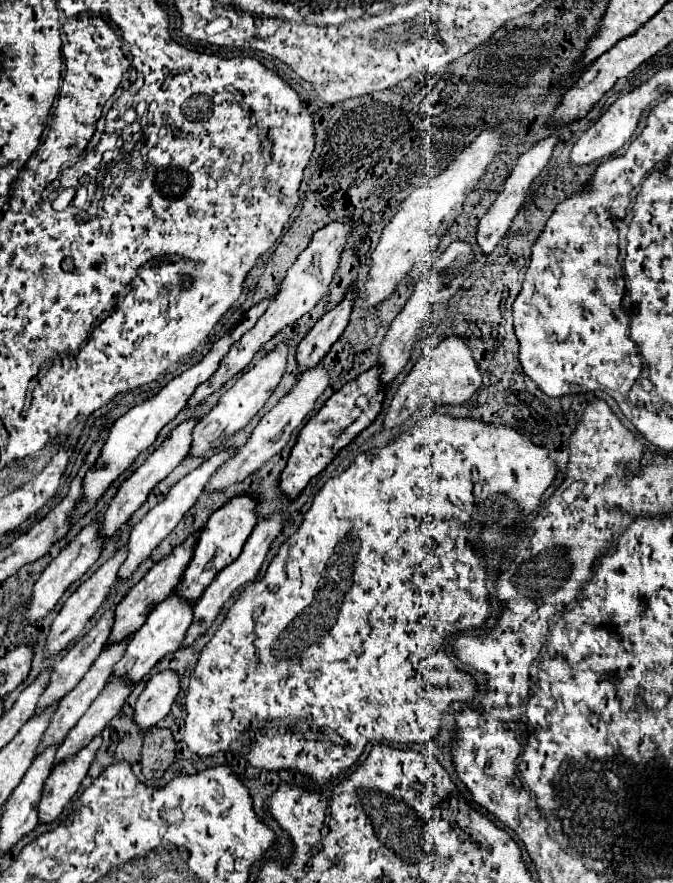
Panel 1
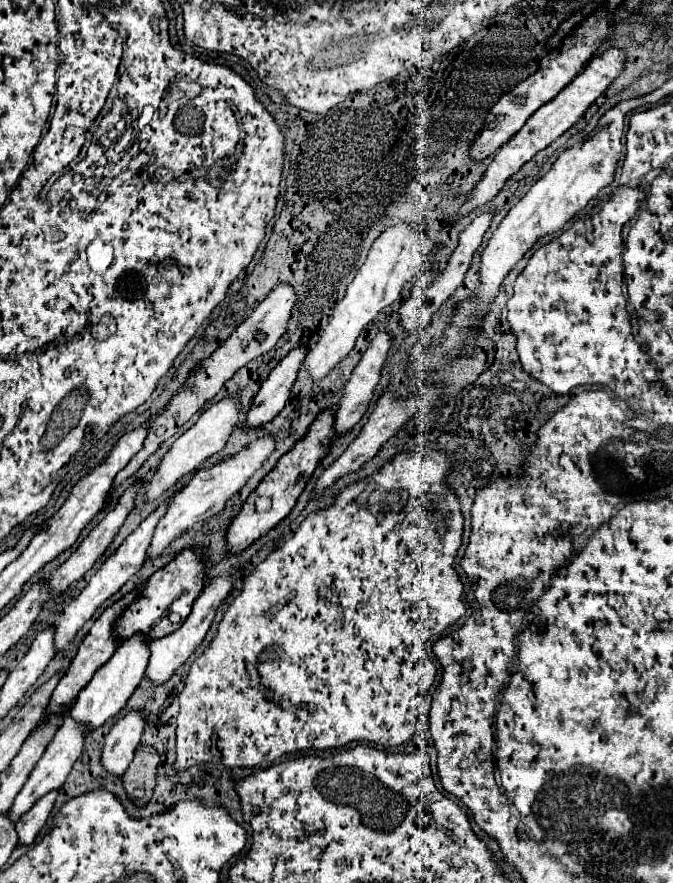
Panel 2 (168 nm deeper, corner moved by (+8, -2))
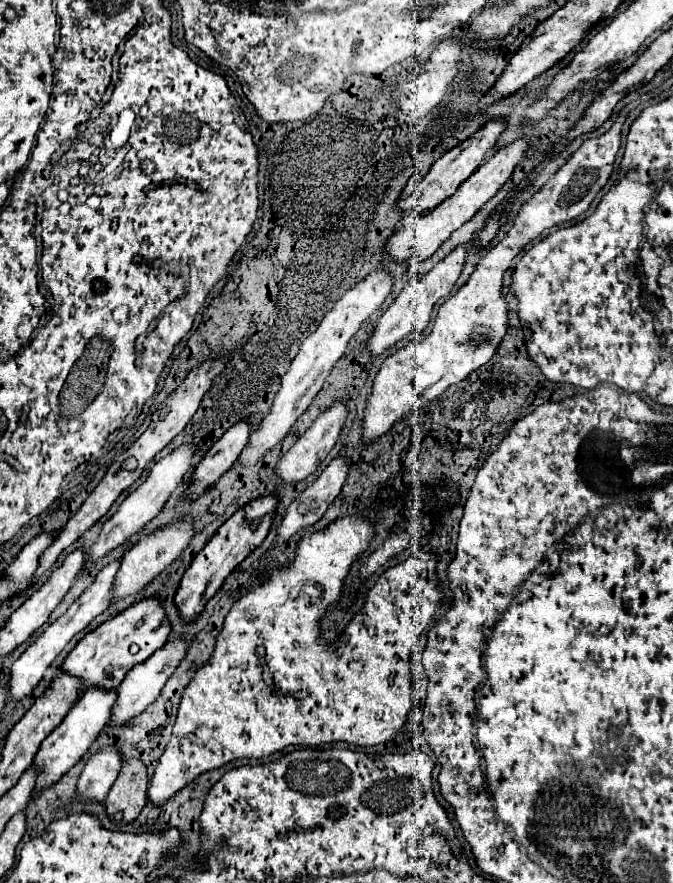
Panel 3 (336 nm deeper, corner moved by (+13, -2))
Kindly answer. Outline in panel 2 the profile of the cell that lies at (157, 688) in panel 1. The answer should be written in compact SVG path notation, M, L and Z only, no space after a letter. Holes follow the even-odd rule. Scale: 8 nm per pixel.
M131 712L125 718L121 718L105 736L101 766L111 776L121 776L127 770L127 766L133 760L135 748L139 746L143 730L145 730L145 716L139 712Z

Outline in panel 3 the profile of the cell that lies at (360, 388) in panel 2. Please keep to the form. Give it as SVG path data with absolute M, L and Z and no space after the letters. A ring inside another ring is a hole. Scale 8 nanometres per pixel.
M338 400L338 402L334 402L334 406L330 406L328 410L324 410L316 418L316 422L298 438L298 442L282 456L282 460L276 466L278 478L282 478L282 482L290 484L290 482L300 482L308 474L312 474L318 468L318 464L326 458L326 454L334 448L334 444L338 442L338 436L340 436L340 432L344 428L346 416L348 416L348 404L344 400Z

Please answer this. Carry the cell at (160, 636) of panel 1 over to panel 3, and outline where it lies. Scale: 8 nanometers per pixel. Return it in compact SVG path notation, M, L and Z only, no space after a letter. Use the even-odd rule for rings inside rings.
M88 688L88 692L84 692L84 696L80 696L80 700L74 702L64 722L42 742L36 754L34 766L40 770L40 776L36 780L36 792L60 780L60 776L66 774L88 752L92 740L108 724L108 716L112 714L112 704L116 704L116 692L104 692L104 688Z

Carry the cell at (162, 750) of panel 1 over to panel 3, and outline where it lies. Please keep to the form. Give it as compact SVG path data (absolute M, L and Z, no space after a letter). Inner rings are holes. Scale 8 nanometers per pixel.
M126 760L122 770L106 796L106 814L116 820L118 826L132 822L146 804L148 772L142 760Z

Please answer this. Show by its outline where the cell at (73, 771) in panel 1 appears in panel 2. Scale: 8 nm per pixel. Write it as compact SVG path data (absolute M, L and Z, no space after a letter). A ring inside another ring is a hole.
M49 792L45 794L41 800L37 800L33 804L33 808L29 812L25 812L19 822L15 824L17 828L17 836L19 836L19 846L23 844L33 844L33 840L37 838L39 830L45 826L47 818L49 818L49 812L53 808L53 802L57 798L57 792Z

